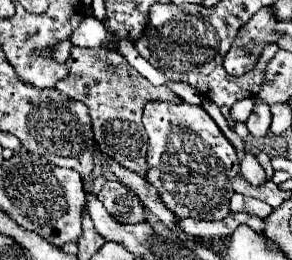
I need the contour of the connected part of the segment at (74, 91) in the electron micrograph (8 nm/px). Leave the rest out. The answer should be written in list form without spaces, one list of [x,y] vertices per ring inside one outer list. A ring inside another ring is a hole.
[[[72,48],[70,58],[66,60],[66,68],[68,68],[68,76],[64,80],[58,82],[58,90],[62,94],[68,94],[74,100],[80,100],[82,104],[88,106],[90,112],[90,120],[92,120],[92,130],[94,130],[94,140],[98,144],[98,148],[108,154],[110,158],[114,158],[118,164],[126,166],[128,170],[136,172],[136,174],[146,174],[148,164],[146,164],[146,152],[148,152],[148,136],[146,130],[142,126],[142,108],[148,100],[174,100],[178,96],[174,96],[170,90],[162,88],[162,86],[154,86],[150,82],[146,82],[146,78],[142,78],[128,62],[124,56],[120,56],[118,52],[112,50],[104,50],[104,48]]]

